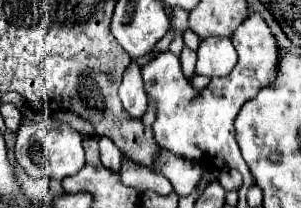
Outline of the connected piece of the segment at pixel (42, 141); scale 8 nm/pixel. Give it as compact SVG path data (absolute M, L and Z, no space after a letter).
M49 114L42 122L24 122L18 128L16 138L16 162L26 170L32 178L46 178L46 180L62 180L66 176L78 174L84 166L84 148L82 148L82 136L74 130L70 130L68 124L58 122Z

